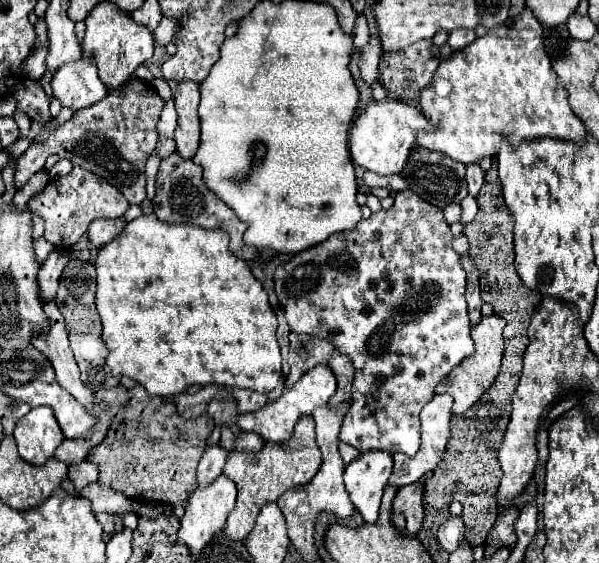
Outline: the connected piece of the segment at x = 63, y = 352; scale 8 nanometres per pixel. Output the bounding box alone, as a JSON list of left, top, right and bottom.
[32,297,98,413]

